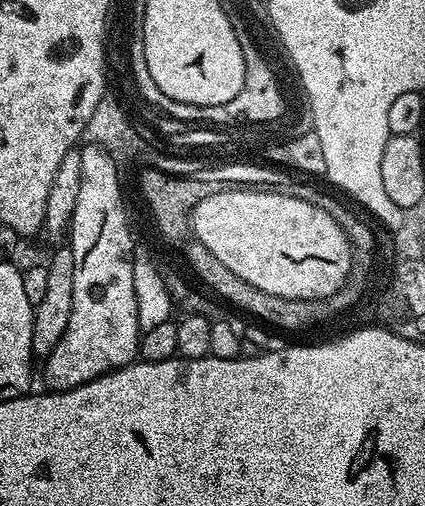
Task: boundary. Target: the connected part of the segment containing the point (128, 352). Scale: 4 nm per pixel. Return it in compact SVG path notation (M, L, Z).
M89 143L85 147L80 150L82 182L79 197L67 230L67 244L75 255L75 299L71 299L71 319L63 339L59 339L55 351L51 351L51 355L43 361L45 381L49 384L46 386L55 393L74 389L102 377L104 373L132 365L139 357L135 282L132 278L135 251L129 217L125 214L125 197L121 194L121 181L117 178L119 165L103 146Z

